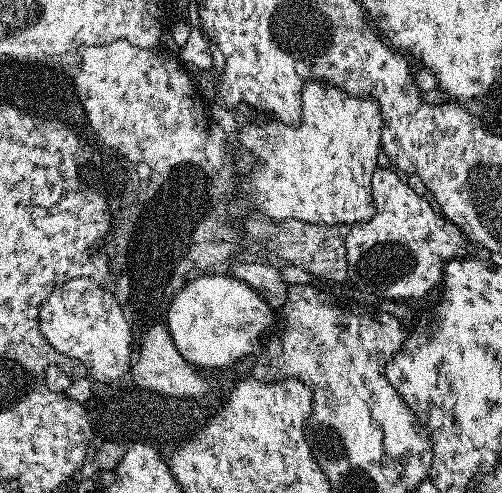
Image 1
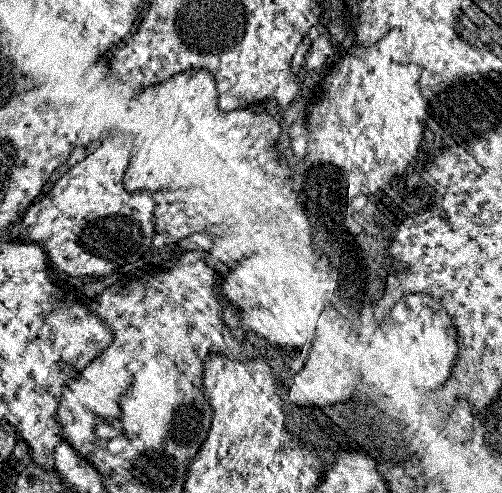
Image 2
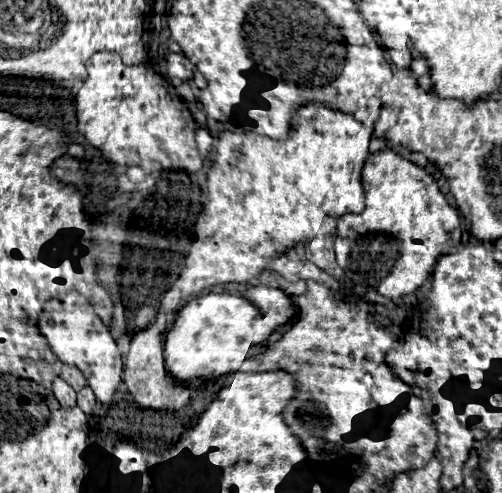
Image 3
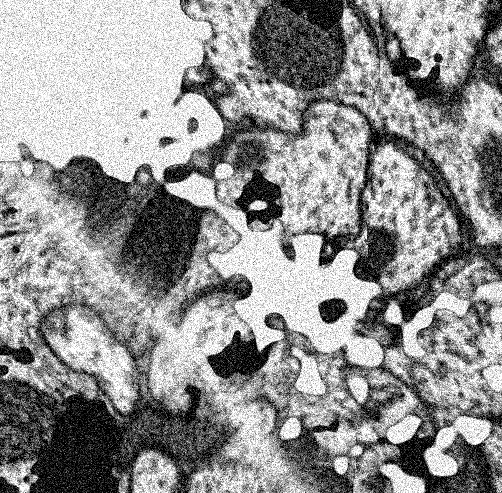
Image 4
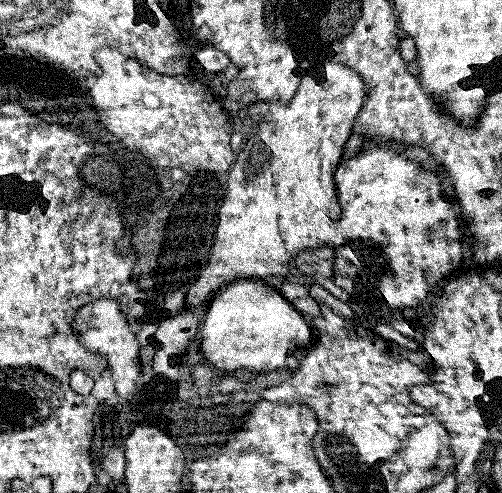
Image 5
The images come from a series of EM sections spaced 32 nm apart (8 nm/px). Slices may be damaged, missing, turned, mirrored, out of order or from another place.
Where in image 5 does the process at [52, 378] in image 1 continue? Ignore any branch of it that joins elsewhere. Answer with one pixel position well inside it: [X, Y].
[82, 383]

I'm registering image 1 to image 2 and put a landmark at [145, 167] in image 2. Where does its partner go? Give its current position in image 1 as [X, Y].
[357, 204]

